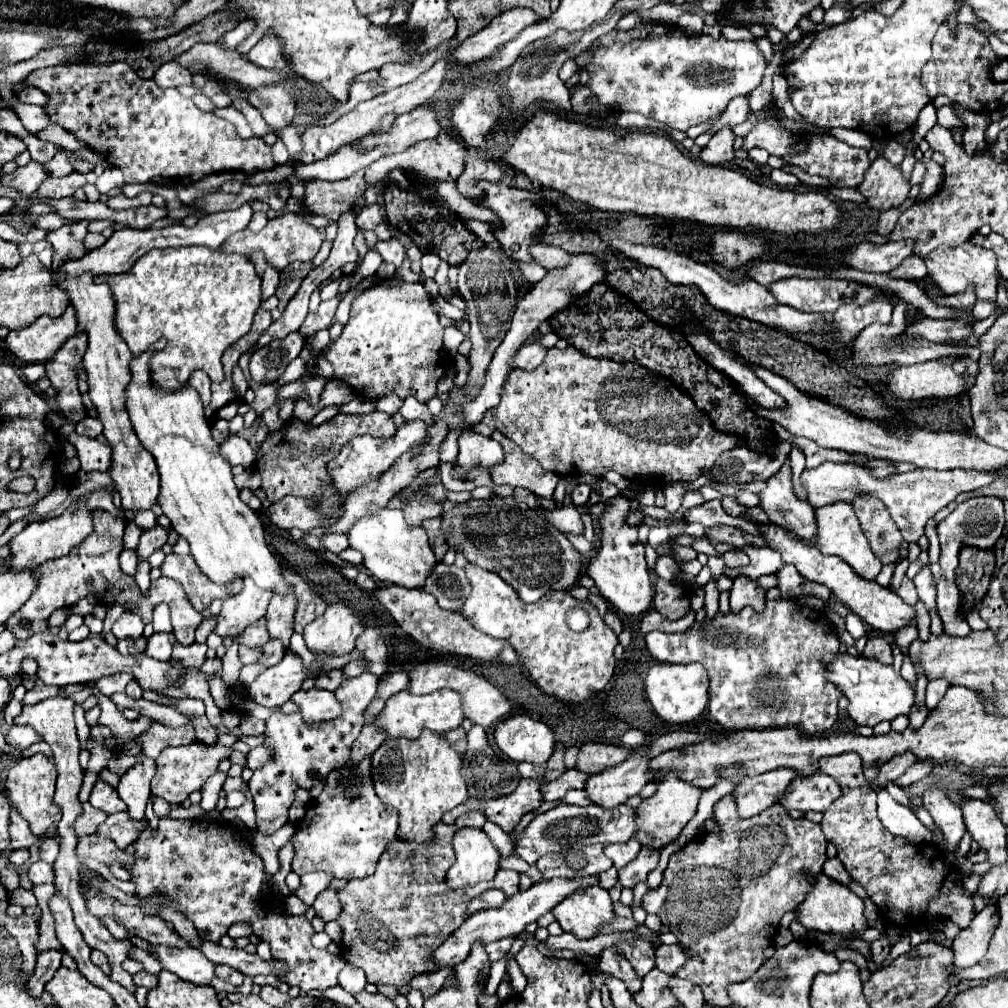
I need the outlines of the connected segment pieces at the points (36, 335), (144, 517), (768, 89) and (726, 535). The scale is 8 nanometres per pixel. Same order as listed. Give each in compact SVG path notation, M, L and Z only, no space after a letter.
M66 308L66 312L58 318L42 316L22 330L12 330L6 336L6 348L14 352L20 360L26 362L46 362L54 356L56 348L62 346L76 332L76 316L74 308Z
M146 510L146 512L140 512L138 516L134 516L134 522L142 528L142 530L148 530L148 528L154 528L156 526L156 516L152 510Z
M774 52L771 62L766 67L763 80L755 91L752 91L748 95L748 101L750 102L750 109L752 111L760 110L765 104L771 102L772 98L772 78L774 74L778 73L778 64L782 64L780 60L780 52Z
M712 526L706 530L706 538L710 538L710 542L714 542L714 544L726 542L738 550L750 546L750 542L746 540L746 534L738 528L732 528L732 526Z

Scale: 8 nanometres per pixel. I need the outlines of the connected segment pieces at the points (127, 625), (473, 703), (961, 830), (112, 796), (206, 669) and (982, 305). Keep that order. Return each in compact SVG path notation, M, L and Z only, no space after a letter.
M124 612L112 626L112 634L116 638L138 638L142 636L142 630L144 630L144 622L134 612Z
M436 660L422 662L422 664L416 664L414 668L410 668L410 688L408 688L410 692L428 694L428 692L434 692L440 688L454 688L454 690L462 692L466 718L470 718L474 724L478 724L482 728L490 728L492 724L506 718L508 712L512 710L510 700L490 680L486 680L484 676L480 676L472 670L466 670L462 666L452 666L448 662L436 662Z
M930 786L922 794L922 802L924 802L926 810L930 812L930 816L934 818L934 822L942 828L942 832L946 836L946 848L954 850L958 840L966 834L966 826L964 826L960 808L956 804L952 804L948 800L948 796L936 786Z
M102 780L96 782L96 786L92 790L92 796L90 796L90 804L94 808L98 808L98 810L104 810L106 814L126 812L126 808L128 808L126 802L120 800L120 796L116 794L116 790L110 784L102 782Z
M206 658L200 666L200 672L210 680L214 676L222 676L222 660L220 658Z
M978 300L972 308L972 314L976 320L984 320L988 318L992 312L996 310L996 302L988 302L988 300Z

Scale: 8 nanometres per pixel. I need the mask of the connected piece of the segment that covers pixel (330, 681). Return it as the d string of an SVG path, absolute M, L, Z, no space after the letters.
M332 670L332 672L328 672L326 676L320 676L314 686L320 688L320 690L330 690L330 692L334 692L340 684L342 684L342 670Z

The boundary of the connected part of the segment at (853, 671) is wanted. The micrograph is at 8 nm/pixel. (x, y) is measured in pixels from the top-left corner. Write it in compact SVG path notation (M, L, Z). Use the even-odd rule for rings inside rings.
M828 654L824 658L828 666L828 680L836 684L842 694L850 700L848 714L858 726L876 726L882 720L894 720L900 714L910 714L914 706L914 690L910 682L906 682L892 666L880 664L878 660L868 660L864 656L844 654Z

